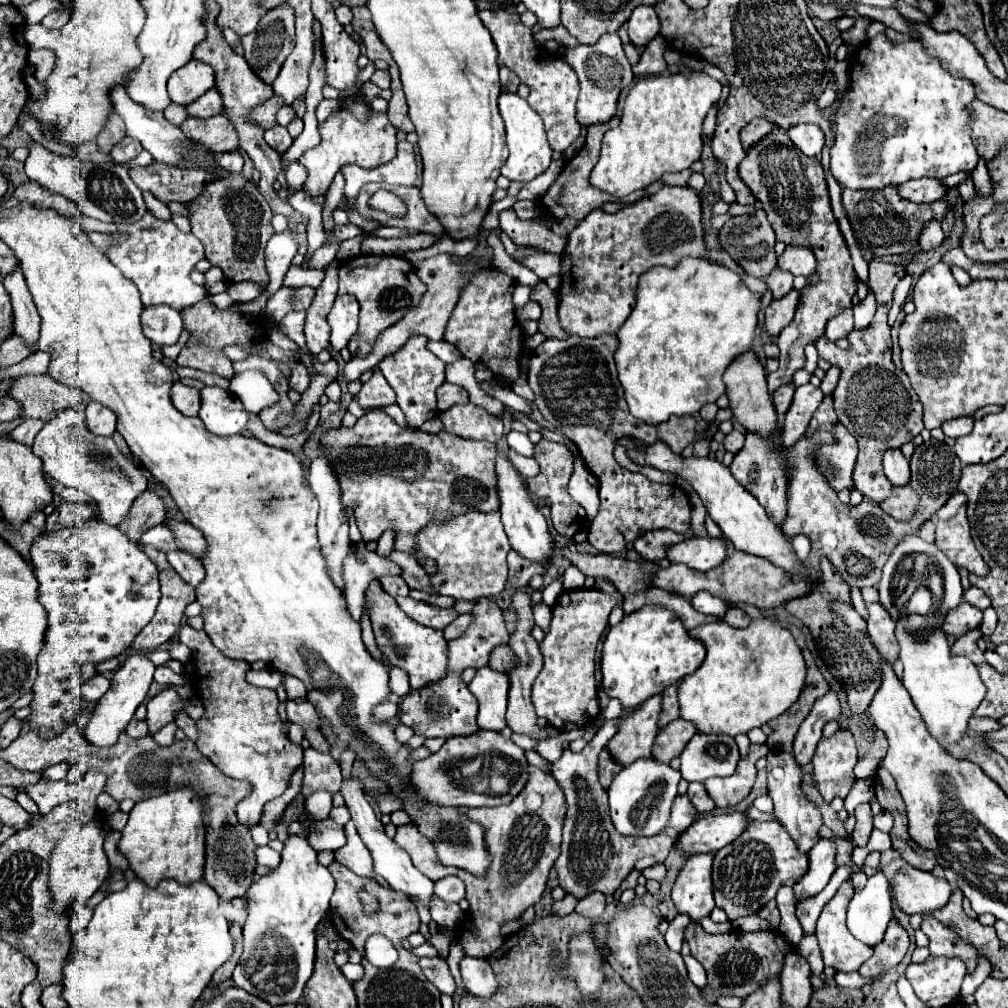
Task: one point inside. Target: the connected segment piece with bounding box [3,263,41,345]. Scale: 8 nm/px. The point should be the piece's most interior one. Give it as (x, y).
(27, 321)

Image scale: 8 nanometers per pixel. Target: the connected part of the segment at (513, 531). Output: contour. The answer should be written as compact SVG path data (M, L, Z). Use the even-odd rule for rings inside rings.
M497 449L497 457L495 457L495 475L497 475L497 495L501 501L499 513L501 513L501 521L505 525L505 533L509 537L511 547L519 555L523 555L531 561L541 561L541 563L549 561L553 555L553 549L555 549L555 539L549 533L547 521L541 515L541 511L535 507L535 503L527 491L527 485L525 485L523 477L519 475L519 471L515 469L515 465L511 463L511 459L507 455L503 455L499 449Z

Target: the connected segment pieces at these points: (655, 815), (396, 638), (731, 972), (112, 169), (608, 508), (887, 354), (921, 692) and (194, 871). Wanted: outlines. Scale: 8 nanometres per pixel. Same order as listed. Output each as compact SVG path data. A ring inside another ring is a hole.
M643 757L633 761L629 767L623 767L609 787L609 809L615 829L621 835L659 835L665 831L669 825L671 803L677 795L679 781L679 771L653 757Z
M371 581L365 597L365 607L369 607L371 611L373 633L379 649L389 657L391 665L401 667L409 673L411 689L421 689L425 685L437 683L447 675L447 641L443 637L443 631L423 627L413 619L405 617L405 613L401 613L401 609L397 607L395 599L381 589L379 581Z
M691 923L685 931L685 937L691 945L691 955L707 971L707 985L701 989L701 993L709 1003L715 1003L719 997L747 997L749 993L757 991L769 977L781 971L783 959L791 951L789 943L777 931L729 931L711 935L705 933L699 923Z
M37 141L27 143L29 157L25 161L25 173L29 179L41 183L47 191L57 193L73 201L79 209L81 215L93 217L105 223L117 223L117 221L139 221L141 215L145 213L145 203L137 197L141 195L141 189L131 181L129 177L129 163L119 165L119 163L91 163L91 161L81 161L73 155L57 155L43 147ZM113 213L123 213L123 215L113 215Z
M577 335L561 341L561 339L547 339L543 341L539 347L533 349L531 357L529 357L529 371L527 371L527 383L535 393L535 407L541 411L541 415L553 423L563 435L567 435L577 447L579 453L585 461L585 467L597 477L599 481L599 499L601 499L601 507L597 517L591 521L589 527L589 537L587 541L599 551L599 553L619 553L627 547L627 543L637 541L637 537L641 537L641 533L647 531L655 531L655 529L669 529L675 533L685 533L691 525L691 503L687 493L677 485L669 485L669 483L653 483L649 481L645 475L641 473L633 473L625 467L621 467L615 457L613 457L613 449L617 445L617 441L621 437L637 437L637 439L645 439L645 443L655 443L655 441L663 441L665 445L669 445L669 449L673 449L677 455L681 455L681 451L693 443L697 431L695 431L695 417L685 415L685 417L671 417L669 421L653 427L647 425L641 419L635 419L625 403L625 393L623 387L617 379L617 369L613 363L613 353L617 349L617 337L615 335L601 335L595 339L581 339Z
M871 259L869 261L869 287L871 287L871 291L877 297L877 313L875 313L875 319L873 319L871 327L867 327L863 331L851 331L849 337L847 337L851 347L847 351L839 349L825 335L815 339L815 347L819 351L819 357L827 359L831 365L839 365L839 369L841 369L841 377L839 377L839 383L837 383L837 387L833 391L833 399L835 399L835 413L837 413L839 421L843 423L843 427L859 443L859 457L857 457L857 463L855 463L855 469L853 469L853 485L855 485L855 489L859 493L863 493L867 499L871 499L875 503L885 501L891 495L891 491L893 491L893 485L889 483L889 479L885 477L883 472L882 457L884 452L887 449L893 449L893 447L901 447L903 443L907 443L915 435L919 435L921 429L923 429L921 401L913 393L907 375L897 371L893 361L891 361L891 327L887 323L887 313L889 313L891 303L893 303L893 291L895 291L897 283L903 277L905 277L903 267L893 265L893 263L883 263L881 259Z
M897 623L897 641L901 647L899 659L903 661L903 685L909 691L915 707L921 711L925 723L930 734L937 740L940 740L940 735L943 735L943 747L947 749L949 745L959 743L969 729L969 719L973 717L977 705L981 705L981 701L985 699L985 683L981 681L981 675L977 673L977 665L973 665L973 661L969 661L969 657L959 657L955 659L951 653L951 647L947 643L947 635L939 629L935 629L935 633L925 641L925 643L917 643L907 627L903 623Z
M183 785L159 797L135 803L121 833L119 851L129 859L137 877L149 887L157 887L163 879L177 879L179 883L199 881L205 863L205 829L197 791Z

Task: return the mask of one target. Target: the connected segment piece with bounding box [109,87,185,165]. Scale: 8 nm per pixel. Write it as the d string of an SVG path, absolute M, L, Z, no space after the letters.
M113 87L111 93L109 93L109 99L111 99L111 105L113 105L113 111L123 119L125 123L125 129L127 129L127 137L133 137L137 139L145 151L149 151L153 155L155 161L163 161L163 163L173 163L173 165L181 165L183 161L183 149L181 149L181 143L183 143L183 131L175 125L171 125L163 113L149 113L145 107L137 105L135 101L131 101L131 97L125 93L123 87Z

